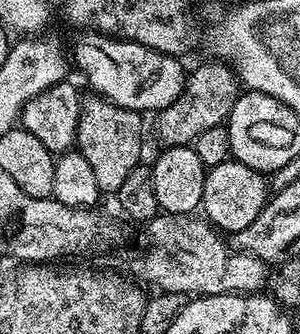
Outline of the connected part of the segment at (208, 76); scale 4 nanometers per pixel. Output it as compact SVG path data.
M210 62L190 68L185 77L182 93L166 109L159 111L158 136L166 146L190 146L204 130L225 123L231 114L232 106L240 95L240 82L237 73L227 64Z

